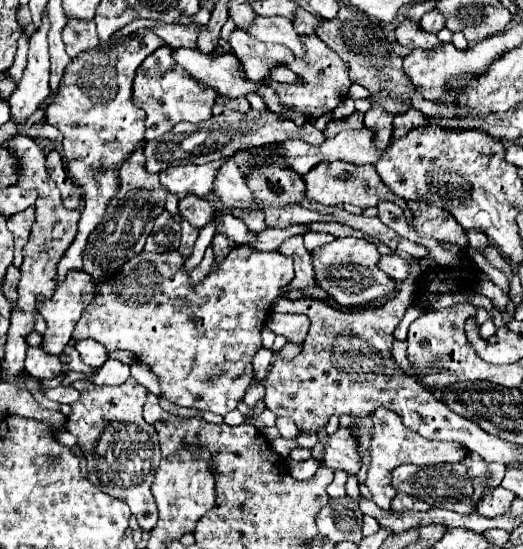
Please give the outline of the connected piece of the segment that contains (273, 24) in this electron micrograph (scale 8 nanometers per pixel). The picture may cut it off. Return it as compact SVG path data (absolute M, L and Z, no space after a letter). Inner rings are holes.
M274 16L274 18L256 18L256 26L252 26L252 30L248 30L254 38L262 40L262 42L274 42L274 44L284 44L292 50L294 56L302 58L304 56L304 44L300 40L300 34L296 32L294 24L286 18Z

